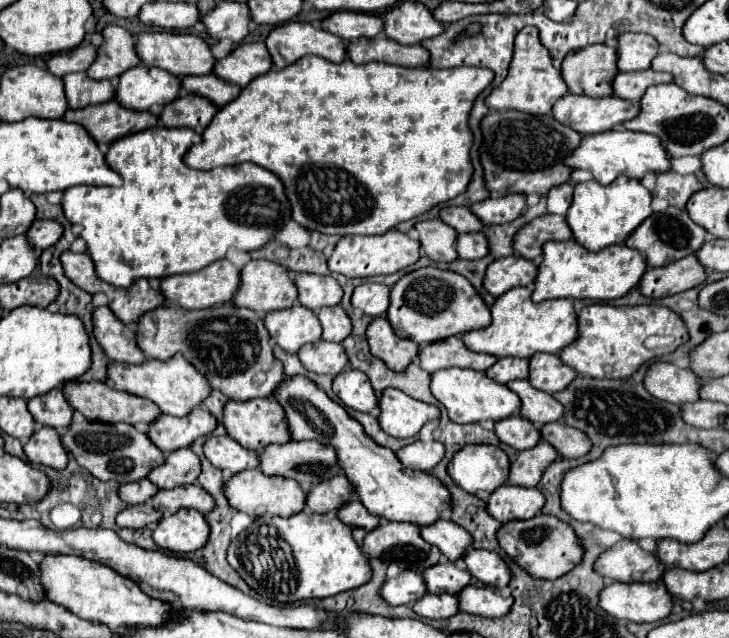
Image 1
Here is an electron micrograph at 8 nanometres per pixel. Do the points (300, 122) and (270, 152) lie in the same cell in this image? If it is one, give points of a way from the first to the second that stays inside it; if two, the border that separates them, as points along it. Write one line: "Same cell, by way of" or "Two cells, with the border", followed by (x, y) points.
Same cell, by way of (300, 143)

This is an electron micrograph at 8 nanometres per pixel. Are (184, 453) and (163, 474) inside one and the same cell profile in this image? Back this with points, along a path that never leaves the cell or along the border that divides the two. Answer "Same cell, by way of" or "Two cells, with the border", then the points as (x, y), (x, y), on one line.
Same cell, by way of (174, 473)

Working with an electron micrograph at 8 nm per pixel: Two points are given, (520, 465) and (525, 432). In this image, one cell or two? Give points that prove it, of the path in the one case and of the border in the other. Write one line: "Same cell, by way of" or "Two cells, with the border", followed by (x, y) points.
Two cells, with the border (519, 451), (533, 448), (533, 446), (537, 445), (542, 439)

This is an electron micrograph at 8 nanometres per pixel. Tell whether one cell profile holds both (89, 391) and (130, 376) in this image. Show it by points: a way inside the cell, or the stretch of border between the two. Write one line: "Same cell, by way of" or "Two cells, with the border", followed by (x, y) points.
Two cells, with the border (106, 381), (117, 390), (148, 398), (157, 405), (157, 408), (162, 413)

